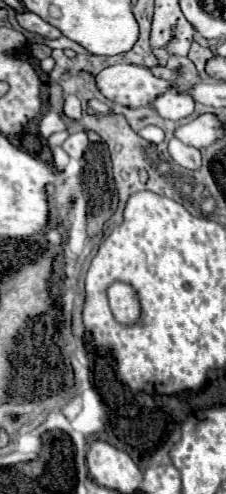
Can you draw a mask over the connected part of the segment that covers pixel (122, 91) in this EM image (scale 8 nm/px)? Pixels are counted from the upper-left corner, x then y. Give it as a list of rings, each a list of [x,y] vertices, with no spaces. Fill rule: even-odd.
[[[115,64],[95,76],[99,92],[119,106],[143,106],[169,86],[167,80],[155,78],[147,68],[133,64]]]

